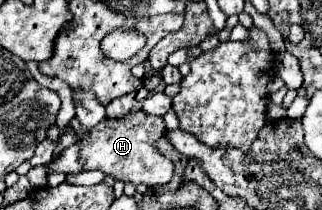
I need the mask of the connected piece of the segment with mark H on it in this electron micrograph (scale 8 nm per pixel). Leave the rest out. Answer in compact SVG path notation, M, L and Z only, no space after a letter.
M142 110L128 114L126 118L104 118L96 128L90 130L86 140L78 140L74 146L62 150L48 166L48 174L64 172L64 174L80 174L88 170L100 170L104 174L112 174L116 180L158 186L166 184L172 178L172 162L160 154L156 148L158 138L166 132L164 120L160 116L144 114Z

